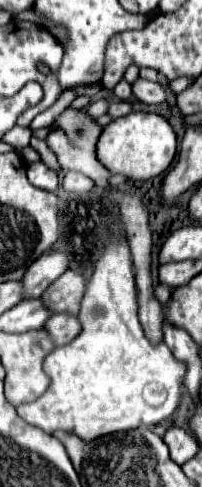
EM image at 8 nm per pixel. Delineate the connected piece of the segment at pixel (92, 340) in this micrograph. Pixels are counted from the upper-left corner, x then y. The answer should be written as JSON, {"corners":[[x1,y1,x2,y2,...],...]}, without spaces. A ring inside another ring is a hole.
{"corners":[[112,242,96,262,80,304,78,322,82,326,80,334,44,358,42,366,50,376,48,390,38,400,16,408,24,422,48,434,64,430,84,442,92,442,106,434,154,426,176,410,184,392,182,376,186,366,172,356,168,346,158,344,154,348,144,338,138,322,136,284,126,242]]}

